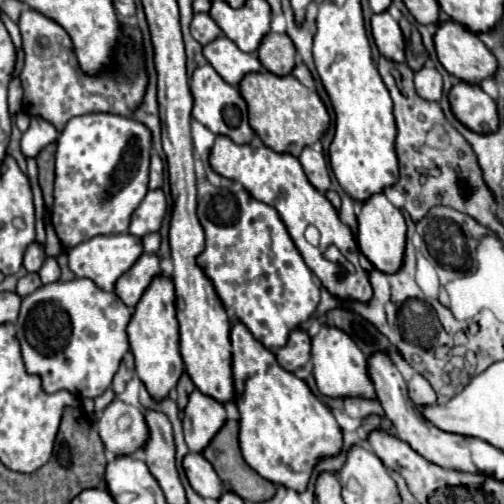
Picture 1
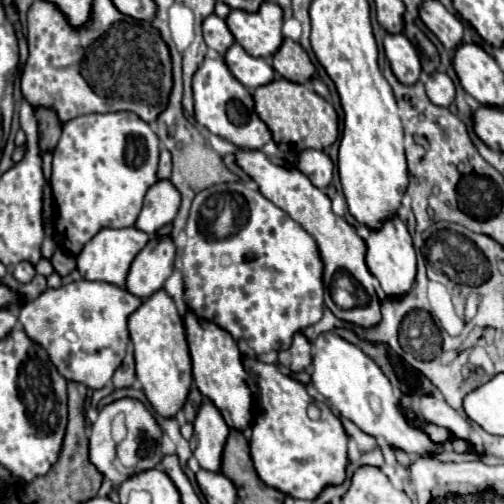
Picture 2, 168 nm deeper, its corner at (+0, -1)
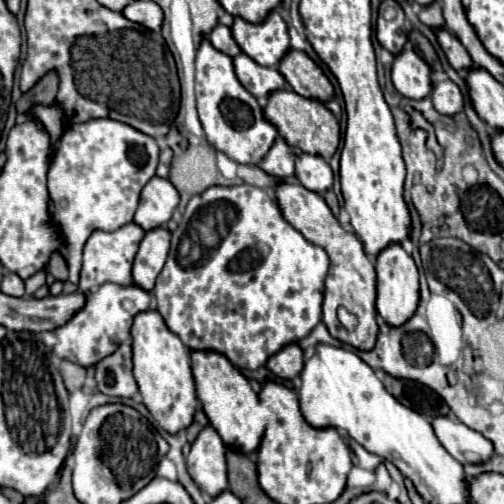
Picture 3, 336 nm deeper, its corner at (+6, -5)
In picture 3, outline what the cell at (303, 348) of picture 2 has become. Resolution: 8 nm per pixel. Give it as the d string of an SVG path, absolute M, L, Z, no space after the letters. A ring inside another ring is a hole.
M290 343L286 345L282 351L278 351L276 355L272 355L266 363L266 367L280 379L294 379L296 375L300 375L302 367L304 367L304 357L302 357L302 349L298 347L298 343Z

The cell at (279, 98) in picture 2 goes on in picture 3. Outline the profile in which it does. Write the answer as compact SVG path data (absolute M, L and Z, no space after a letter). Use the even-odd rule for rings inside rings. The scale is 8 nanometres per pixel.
M290 89L274 91L268 97L264 117L276 125L278 133L286 139L286 143L290 147L300 149L304 153L320 155L320 157L324 157L328 161L336 153L336 149L340 145L340 125L338 125L338 119L330 113L330 109L326 113L326 107L320 101L306 99L306 97L290 91Z

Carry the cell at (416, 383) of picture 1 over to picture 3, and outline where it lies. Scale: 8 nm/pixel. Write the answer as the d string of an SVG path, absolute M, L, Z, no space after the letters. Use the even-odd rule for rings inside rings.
M438 417L432 419L432 427L444 449L460 463L484 463L492 459L494 445L490 439L480 435L478 431L466 427L458 419Z

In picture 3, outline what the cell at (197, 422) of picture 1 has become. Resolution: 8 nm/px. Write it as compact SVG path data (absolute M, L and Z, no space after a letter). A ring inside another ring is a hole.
M212 427L202 429L198 439L192 443L186 465L194 483L212 499L228 487L226 445Z

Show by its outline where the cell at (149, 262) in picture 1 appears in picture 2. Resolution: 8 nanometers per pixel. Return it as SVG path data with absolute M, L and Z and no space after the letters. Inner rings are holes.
M152 237L148 245L136 255L126 277L126 289L138 299L146 299L158 289L174 271L174 243L170 237Z

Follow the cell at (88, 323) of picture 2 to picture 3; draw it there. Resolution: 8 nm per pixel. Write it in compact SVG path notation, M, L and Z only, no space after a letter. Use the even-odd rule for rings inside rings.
M104 283L102 287L94 289L88 293L86 305L82 311L78 311L70 323L54 331L56 335L56 345L54 345L54 355L68 359L72 363L82 363L84 367L96 365L98 359L110 355L122 341L130 337L130 327L134 317L140 311L150 309L150 293L144 291L138 285L116 285L116 283Z

